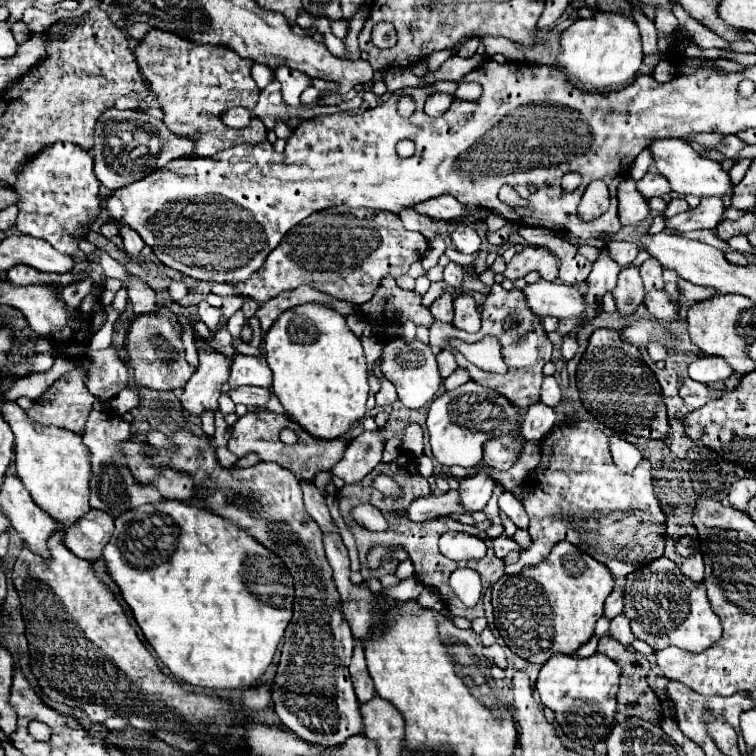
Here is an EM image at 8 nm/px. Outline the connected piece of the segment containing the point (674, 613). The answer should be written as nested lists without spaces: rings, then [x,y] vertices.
[[[664,556],[654,560],[652,566],[650,582],[630,580],[624,584],[624,614],[632,622],[634,636],[650,644],[656,652],[668,646],[678,646],[688,652],[702,652],[718,642],[722,636],[722,624],[706,598],[706,586],[686,578],[680,568]]]

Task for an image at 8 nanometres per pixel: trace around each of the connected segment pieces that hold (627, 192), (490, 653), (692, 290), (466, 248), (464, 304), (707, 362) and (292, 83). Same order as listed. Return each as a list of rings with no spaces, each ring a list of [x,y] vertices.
[[[626,178],[618,186],[618,218],[622,224],[638,224],[650,214],[646,198],[638,194],[636,180]]]
[[[492,644],[492,646],[484,648],[482,652],[484,652],[484,656],[486,656],[486,658],[490,658],[496,666],[506,668],[506,654],[504,654],[504,650],[502,650],[502,646],[500,646],[500,644]]]
[[[678,280],[678,290],[680,290],[680,294],[688,300],[688,302],[702,302],[702,300],[708,300],[708,298],[712,298],[714,294],[718,294],[716,290],[710,290],[710,288],[706,288],[706,286],[696,286],[696,284],[692,284],[692,282],[686,282],[686,280]]]
[[[466,222],[456,224],[450,238],[452,238],[452,244],[456,246],[456,250],[460,250],[464,254],[474,254],[476,250],[480,250],[480,238],[478,238],[476,230]]]
[[[462,294],[454,298],[454,326],[466,330],[466,332],[476,332],[480,328],[480,310],[476,306],[476,300],[472,294]]]
[[[708,356],[708,358],[694,360],[688,368],[688,374],[690,374],[692,380],[710,384],[710,382],[718,382],[718,380],[724,380],[724,378],[732,376],[734,370],[728,366],[728,362],[724,358]]]
[[[281,66],[275,71],[276,80],[282,84],[282,94],[286,96],[288,106],[298,106],[300,104],[300,94],[312,86],[312,78],[308,74],[302,74],[297,70],[290,70],[286,66]]]

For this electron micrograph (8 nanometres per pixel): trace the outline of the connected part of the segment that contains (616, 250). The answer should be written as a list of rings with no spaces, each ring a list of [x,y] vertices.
[[[610,242],[608,250],[612,254],[612,258],[620,264],[620,266],[630,266],[634,262],[634,258],[640,252],[640,246],[634,242]]]

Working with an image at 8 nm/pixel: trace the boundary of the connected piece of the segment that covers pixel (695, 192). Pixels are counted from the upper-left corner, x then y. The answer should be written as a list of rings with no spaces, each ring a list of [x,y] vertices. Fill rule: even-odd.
[[[662,138],[662,140],[654,140],[650,144],[656,168],[662,176],[668,178],[672,192],[678,192],[680,196],[698,196],[698,198],[724,198],[724,196],[732,196],[734,192],[734,184],[730,180],[730,172],[722,168],[720,162],[714,162],[710,158],[704,158],[700,154],[696,154],[692,150],[692,146],[686,140],[680,138]]]

